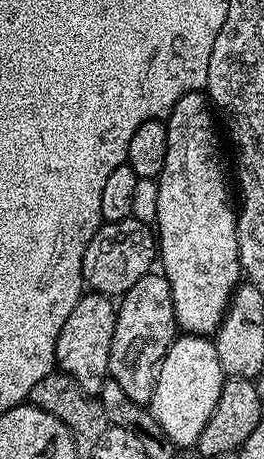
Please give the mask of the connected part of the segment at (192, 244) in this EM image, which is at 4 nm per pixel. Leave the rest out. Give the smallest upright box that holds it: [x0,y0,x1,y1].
[156,91,244,338]

